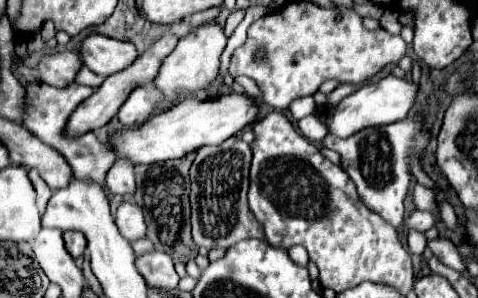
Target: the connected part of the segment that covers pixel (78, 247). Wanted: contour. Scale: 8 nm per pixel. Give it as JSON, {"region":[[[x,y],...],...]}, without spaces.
{"region":[[[65,231],[63,233],[63,239],[65,239],[65,247],[67,251],[73,255],[73,257],[81,257],[85,253],[85,237],[79,233],[79,231]]]}

